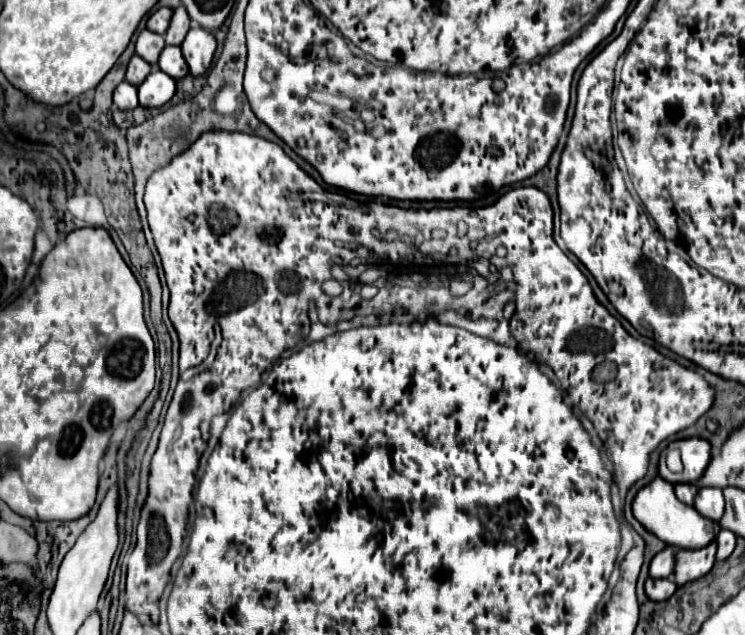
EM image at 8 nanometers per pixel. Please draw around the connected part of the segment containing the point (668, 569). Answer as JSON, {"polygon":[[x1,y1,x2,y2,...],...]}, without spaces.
{"polygon":[[667,547,653,557,651,567,649,567,649,577,667,579,673,573,673,569,675,569,675,551,671,547]]}

